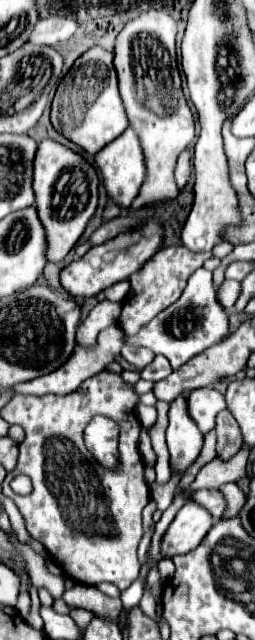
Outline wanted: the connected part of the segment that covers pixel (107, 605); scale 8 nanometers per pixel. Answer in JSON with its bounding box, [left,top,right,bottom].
[63,583,123,619]

